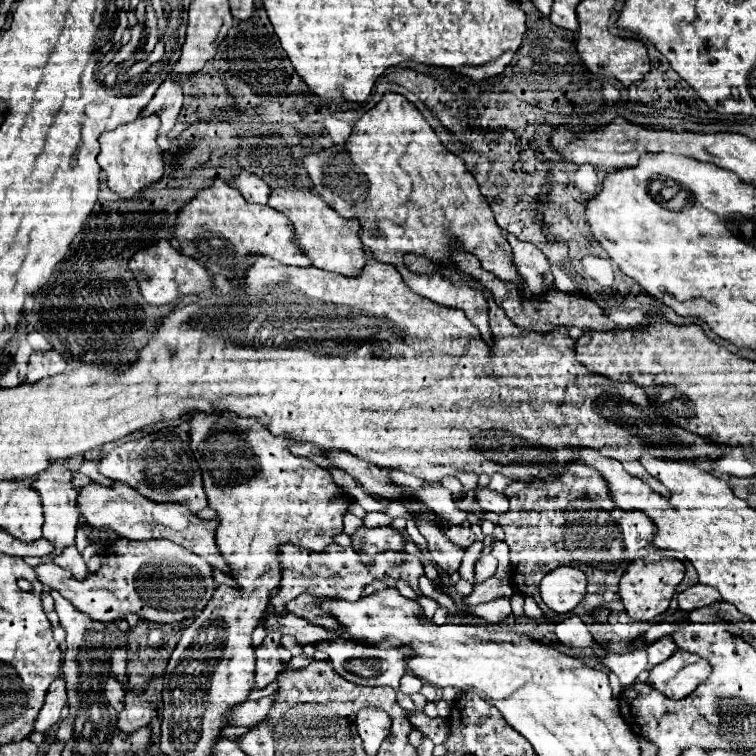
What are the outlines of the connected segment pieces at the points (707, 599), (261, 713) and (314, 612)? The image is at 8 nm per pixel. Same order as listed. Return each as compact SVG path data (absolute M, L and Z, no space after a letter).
M698 583L698 585L692 585L678 595L678 609L690 613L694 609L708 607L708 605L714 605L714 603L720 603L720 601L722 601L722 597L714 587Z
M274 695L258 699L258 701L246 701L244 705L236 705L236 709L230 711L232 723L234 725L256 725L256 723L264 721L272 703L274 703Z
M302 593L294 601L290 601L288 611L298 615L298 617L304 617L304 619L326 617L326 613L322 611L322 599L316 597L316 595L310 595L310 593Z

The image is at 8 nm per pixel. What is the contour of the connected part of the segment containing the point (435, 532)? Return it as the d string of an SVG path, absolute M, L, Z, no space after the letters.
M411 514L411 516L416 519L420 533L428 541L428 551L436 556L434 563L448 574L457 571L462 563L464 550L450 541L444 541L440 529L436 529L436 525L432 523L426 523L421 515Z

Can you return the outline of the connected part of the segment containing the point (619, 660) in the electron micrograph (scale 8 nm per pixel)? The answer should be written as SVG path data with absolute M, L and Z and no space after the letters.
M634 649L626 655L616 655L617 653L606 651L606 665L608 669L618 675L622 688L625 688L648 667L648 655L646 649Z

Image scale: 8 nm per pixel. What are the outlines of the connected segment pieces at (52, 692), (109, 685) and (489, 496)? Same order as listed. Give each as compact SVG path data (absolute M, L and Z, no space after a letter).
M56 679L48 687L46 701L36 719L36 731L42 733L42 731L50 729L60 719L60 711L64 705L66 705L66 683L64 683L64 679Z
M110 677L110 679L106 681L104 695L106 695L108 703L110 703L116 711L122 711L122 707L124 707L124 689L122 689L122 685L120 685L114 677Z
M488 489L478 491L478 503L480 503L482 511L492 511L492 513L506 513L510 509L506 495L494 493Z

